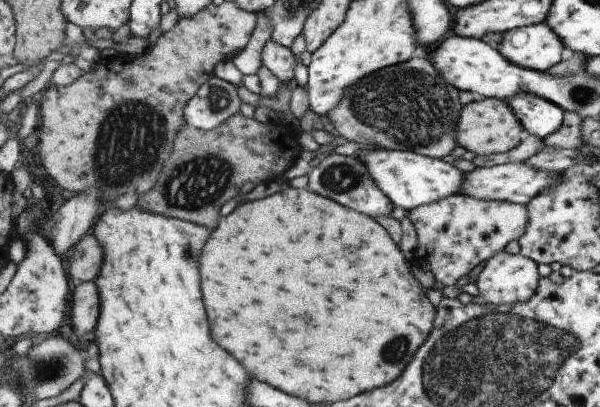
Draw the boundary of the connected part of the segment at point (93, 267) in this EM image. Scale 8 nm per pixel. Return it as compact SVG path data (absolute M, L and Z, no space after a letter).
M88 234L70 252L70 278L80 282L96 280L104 264L104 248L94 234Z

